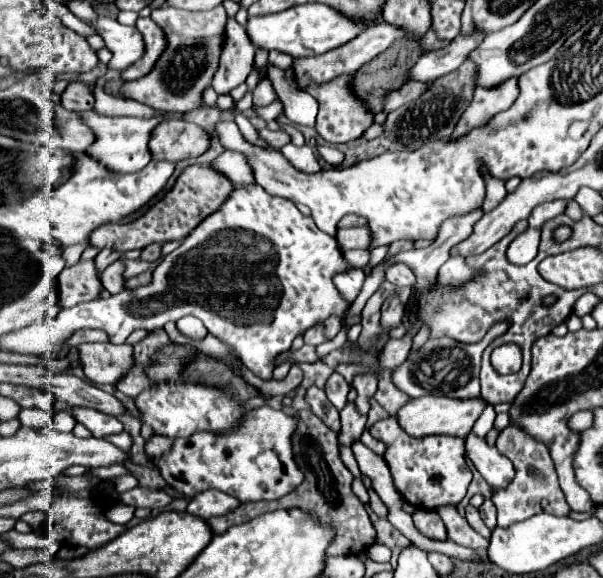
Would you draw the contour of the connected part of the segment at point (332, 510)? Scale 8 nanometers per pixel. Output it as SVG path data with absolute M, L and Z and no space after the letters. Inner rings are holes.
M299 410L297 412L297 430L293 434L293 456L299 466L299 470L305 474L305 480L289 494L285 494L279 500L259 500L259 502L247 502L239 506L233 514L217 516L207 520L213 534L223 534L231 524L245 524L259 514L273 512L273 510L287 510L287 508L299 508L305 514L311 514L321 526L331 526L335 536L331 540L331 548L327 548L327 556L337 554L337 550L345 550L345 546L353 546L353 550L367 550L377 540L377 532L367 516L365 506L359 502L359 498L351 490L353 476L347 470L347 466L341 460L339 454L339 442L337 432L333 432L329 426L325 426L311 410Z

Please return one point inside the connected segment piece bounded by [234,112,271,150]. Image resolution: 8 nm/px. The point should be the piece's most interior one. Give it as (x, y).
(243, 123)

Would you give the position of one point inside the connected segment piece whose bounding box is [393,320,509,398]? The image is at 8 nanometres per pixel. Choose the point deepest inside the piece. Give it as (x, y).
(444, 366)

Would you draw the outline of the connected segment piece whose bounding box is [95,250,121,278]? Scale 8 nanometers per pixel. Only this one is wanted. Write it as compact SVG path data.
M101 250L101 252L97 254L97 258L95 258L95 268L99 270L99 278L103 276L105 268L111 266L113 262L117 262L117 260L121 260L121 254L119 254L119 252L113 252L113 250Z

